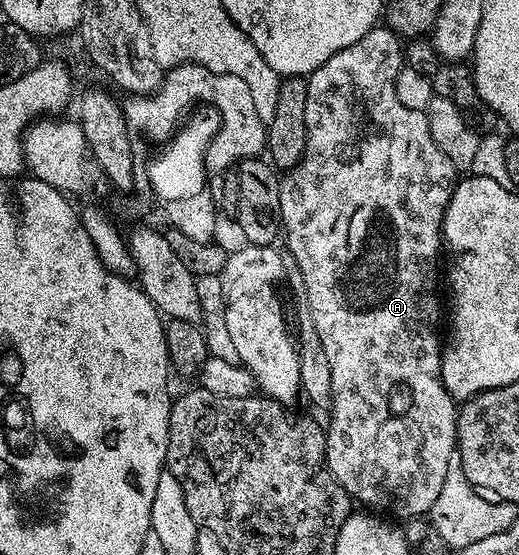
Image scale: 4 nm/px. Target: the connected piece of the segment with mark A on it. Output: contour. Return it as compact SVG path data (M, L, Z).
M377 24L358 44L334 52L326 64L322 64L307 75L308 95L306 96L306 124L308 139L304 159L287 171L280 180L280 224L283 241L288 241L288 250L296 261L298 276L306 284L306 300L310 316L314 318L314 328L322 348L326 351L326 360L330 360L330 384L332 385L332 427L329 425L324 440L324 461L328 473L336 477L336 482L348 493L349 499L361 502L361 507L371 508L376 512L397 514L403 520L419 519L434 508L438 492L442 492L442 483L446 481L446 472L450 460L457 453L456 415L457 399L451 398L440 379L440 351L442 334L436 331L440 322L440 298L436 295L436 265L442 258L442 235L444 232L444 213L452 195L452 187L458 178L456 167L446 160L442 148L434 144L430 136L430 124L425 111L406 108L396 95L396 81L406 59L402 53L401 39L389 30L387 25Z

